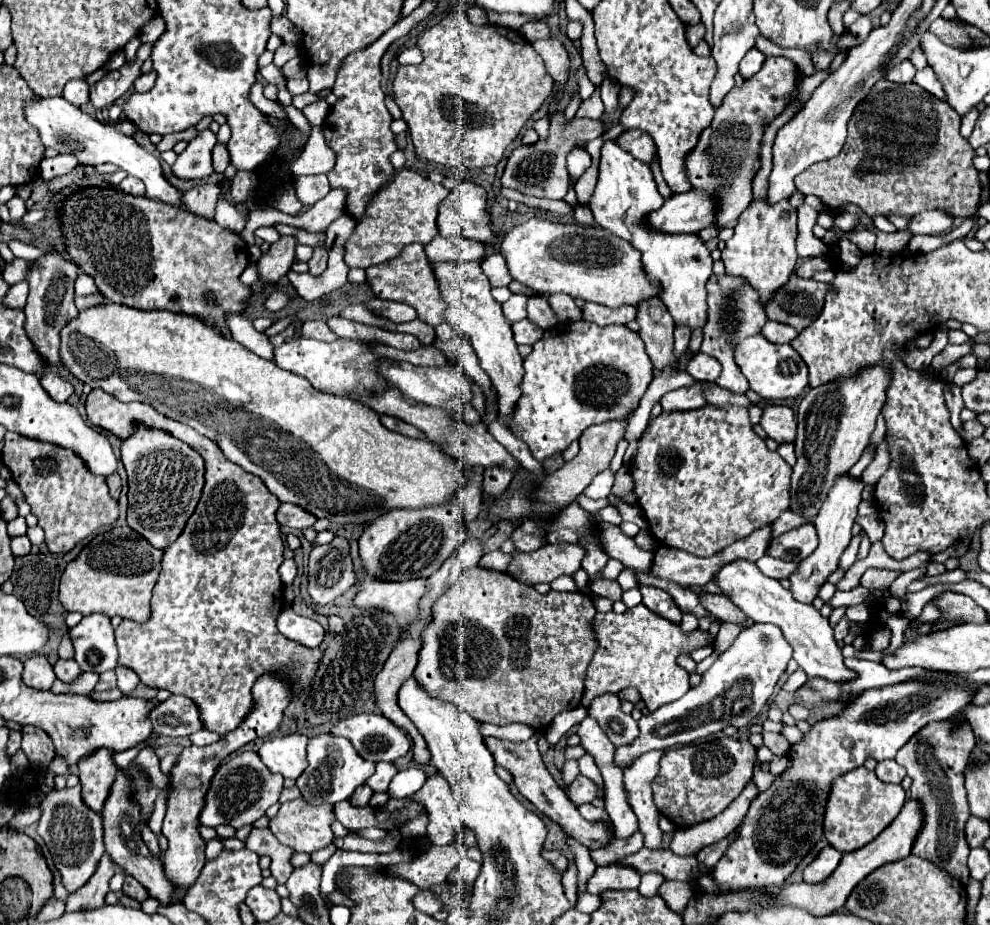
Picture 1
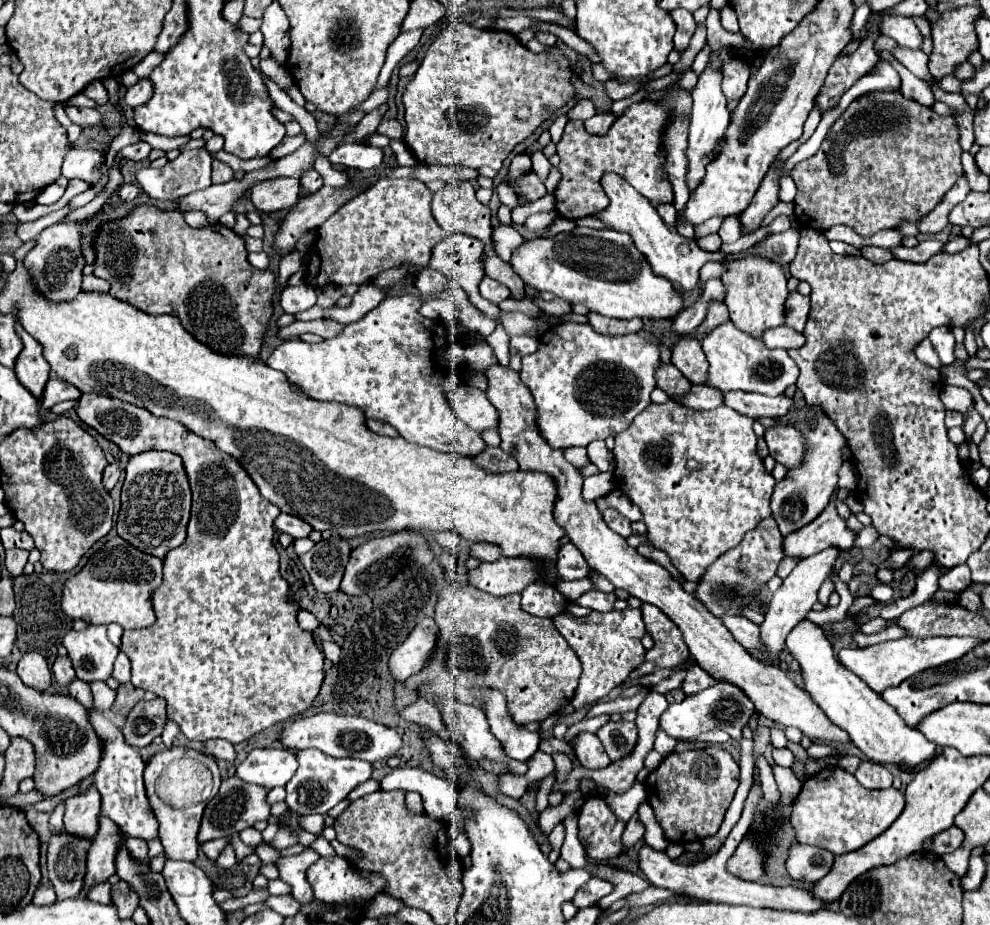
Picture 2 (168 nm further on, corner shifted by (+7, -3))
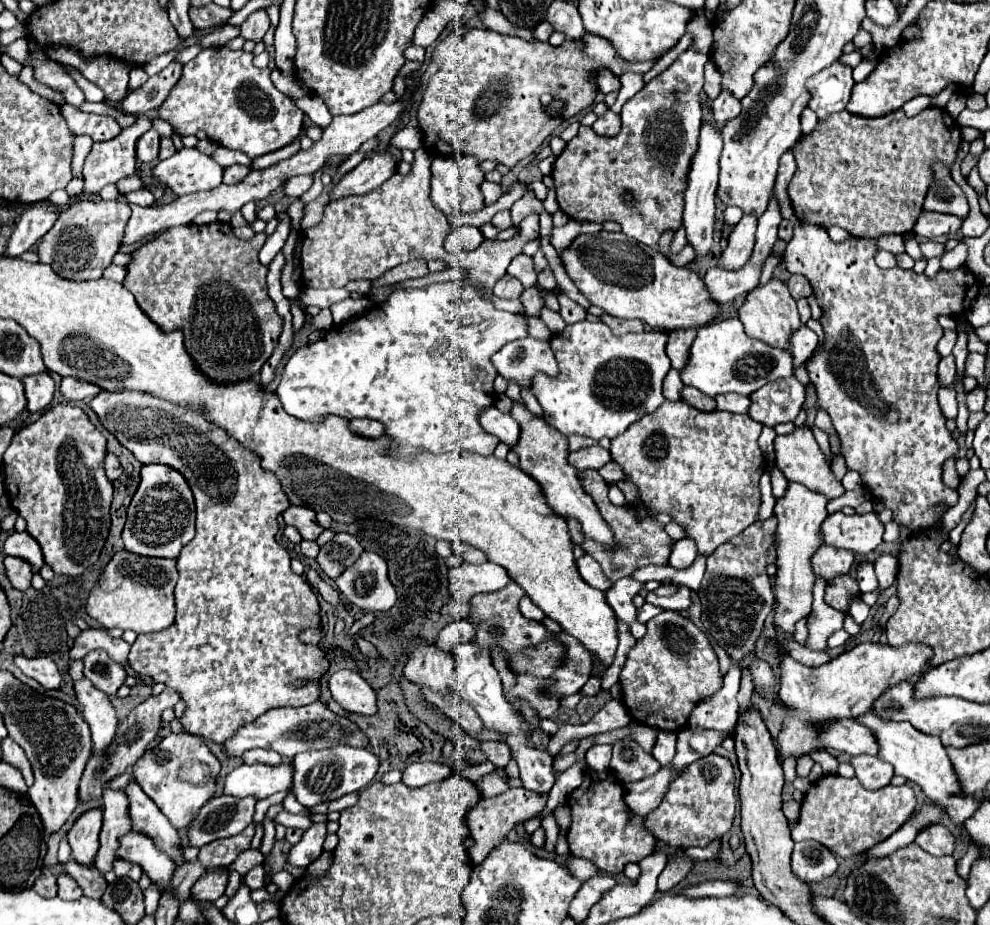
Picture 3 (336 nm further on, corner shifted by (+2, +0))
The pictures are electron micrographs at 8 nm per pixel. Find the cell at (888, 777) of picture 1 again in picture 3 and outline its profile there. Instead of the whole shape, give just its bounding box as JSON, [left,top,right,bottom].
[837,753,893,789]

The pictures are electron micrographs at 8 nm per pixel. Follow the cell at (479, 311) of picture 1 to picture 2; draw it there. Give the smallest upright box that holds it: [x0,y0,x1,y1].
[484,364,848,744]

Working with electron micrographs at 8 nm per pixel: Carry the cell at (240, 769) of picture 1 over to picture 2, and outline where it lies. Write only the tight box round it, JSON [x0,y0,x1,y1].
[198,776,270,842]

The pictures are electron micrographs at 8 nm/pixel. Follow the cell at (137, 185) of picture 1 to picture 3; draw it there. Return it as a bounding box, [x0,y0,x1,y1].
[125,189,155,207]

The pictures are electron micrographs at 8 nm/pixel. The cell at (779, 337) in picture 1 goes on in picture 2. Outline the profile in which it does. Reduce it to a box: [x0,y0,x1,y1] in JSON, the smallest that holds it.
[762,326,806,350]

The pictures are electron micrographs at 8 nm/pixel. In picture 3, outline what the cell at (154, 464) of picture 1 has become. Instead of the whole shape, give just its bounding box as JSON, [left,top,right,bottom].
[123,465,195,559]

